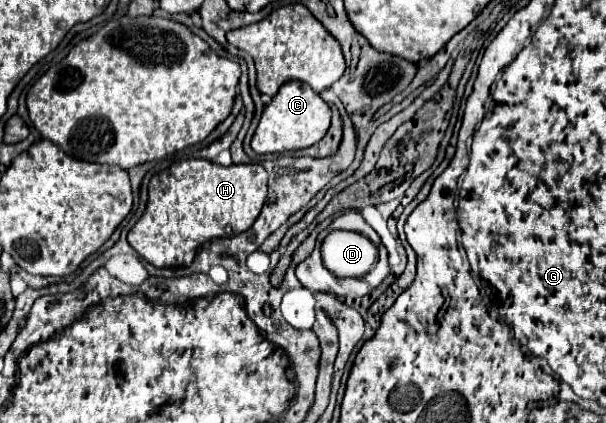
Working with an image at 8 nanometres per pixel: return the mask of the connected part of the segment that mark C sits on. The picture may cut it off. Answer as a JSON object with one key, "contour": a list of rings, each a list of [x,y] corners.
{"contour":[[[301,81],[285,83],[273,101],[265,107],[259,127],[253,135],[251,147],[255,153],[279,153],[279,151],[299,151],[321,141],[331,125],[331,107],[315,93],[309,85]]]}

